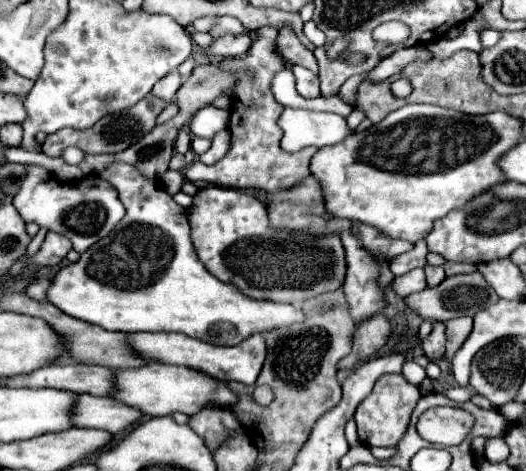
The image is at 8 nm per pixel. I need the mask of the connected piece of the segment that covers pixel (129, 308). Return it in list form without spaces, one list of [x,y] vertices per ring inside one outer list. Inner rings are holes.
[[[111,164],[107,170],[101,172],[109,184],[113,184],[119,192],[119,200],[123,202],[127,214],[125,218],[113,228],[113,234],[93,244],[87,252],[81,254],[79,262],[69,264],[57,272],[53,278],[47,298],[59,310],[75,316],[79,320],[87,320],[89,324],[99,324],[103,328],[119,330],[119,332],[181,332],[191,338],[221,344],[221,346],[235,346],[245,338],[269,332],[281,326],[291,326],[295,322],[303,322],[303,310],[291,304],[279,304],[271,300],[255,300],[245,296],[237,286],[229,282],[217,280],[197,258],[193,250],[193,242],[189,238],[189,222],[185,216],[185,208],[179,206],[159,184],[159,180],[147,180],[129,164]]]

